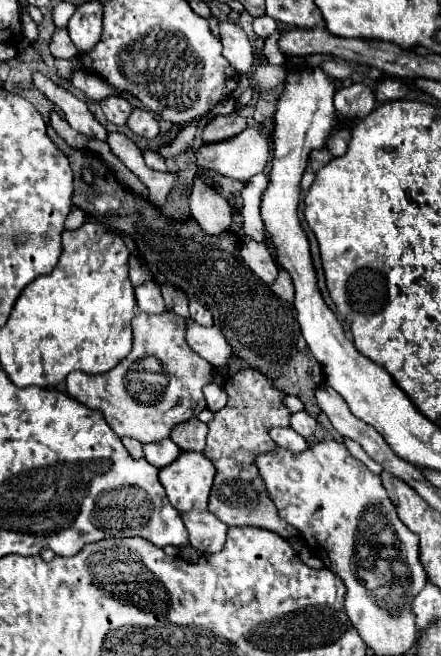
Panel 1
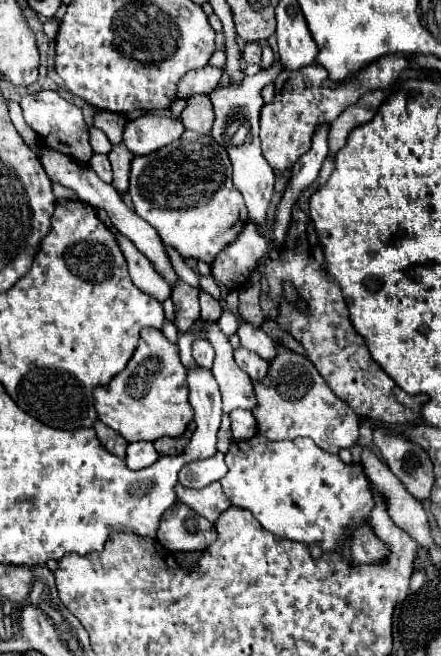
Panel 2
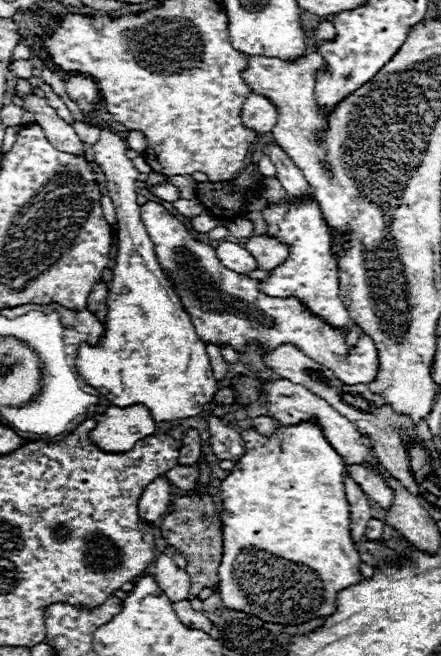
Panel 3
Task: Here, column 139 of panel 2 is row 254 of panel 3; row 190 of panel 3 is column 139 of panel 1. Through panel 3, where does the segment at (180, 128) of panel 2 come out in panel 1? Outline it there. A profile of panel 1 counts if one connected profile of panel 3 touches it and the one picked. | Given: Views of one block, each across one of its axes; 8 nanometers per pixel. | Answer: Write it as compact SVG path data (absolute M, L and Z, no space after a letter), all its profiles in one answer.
M134 108L132 110L132 114L128 118L128 128L134 134L138 134L142 138L148 138L148 140L156 138L158 132L160 132L158 130L158 120L154 118L154 114L148 112L148 110L144 110L144 108Z

